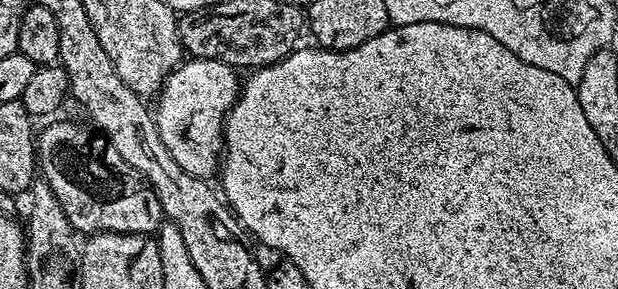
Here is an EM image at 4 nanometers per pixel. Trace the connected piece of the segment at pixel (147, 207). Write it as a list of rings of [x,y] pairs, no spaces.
[[[50,120],[45,130],[38,132],[35,137],[37,150],[37,164],[40,176],[55,191],[63,211],[67,211],[67,219],[73,225],[74,230],[81,235],[94,233],[147,233],[156,234],[163,224],[161,204],[155,195],[155,191],[145,180],[137,174],[111,147],[106,137],[88,133],[81,125],[73,121]]]

